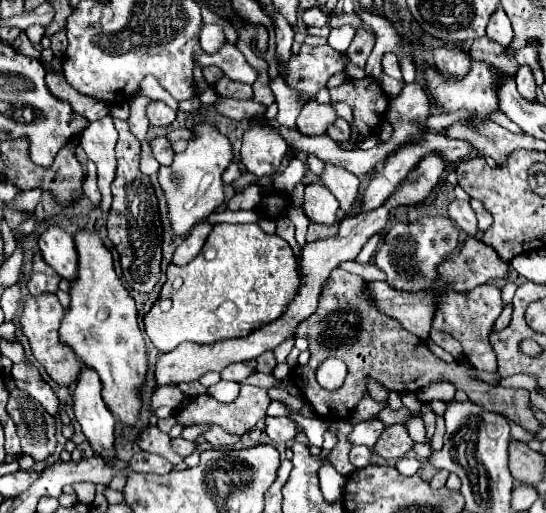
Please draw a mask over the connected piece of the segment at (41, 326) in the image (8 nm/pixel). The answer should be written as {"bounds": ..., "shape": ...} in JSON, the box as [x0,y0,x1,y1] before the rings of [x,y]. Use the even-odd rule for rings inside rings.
{"bounds":[20,293,82,387],"shape":[[[44,293],[44,295],[40,295],[40,297],[28,297],[28,299],[26,299],[24,309],[22,309],[20,323],[22,323],[24,335],[26,335],[28,341],[30,341],[34,359],[46,369],[46,373],[50,375],[52,381],[56,381],[58,385],[70,387],[70,385],[78,379],[80,369],[82,369],[82,363],[78,361],[78,357],[74,357],[72,349],[68,349],[66,345],[60,345],[58,329],[60,329],[62,317],[64,317],[64,307],[60,305],[58,297],[52,295],[52,293]]]}

